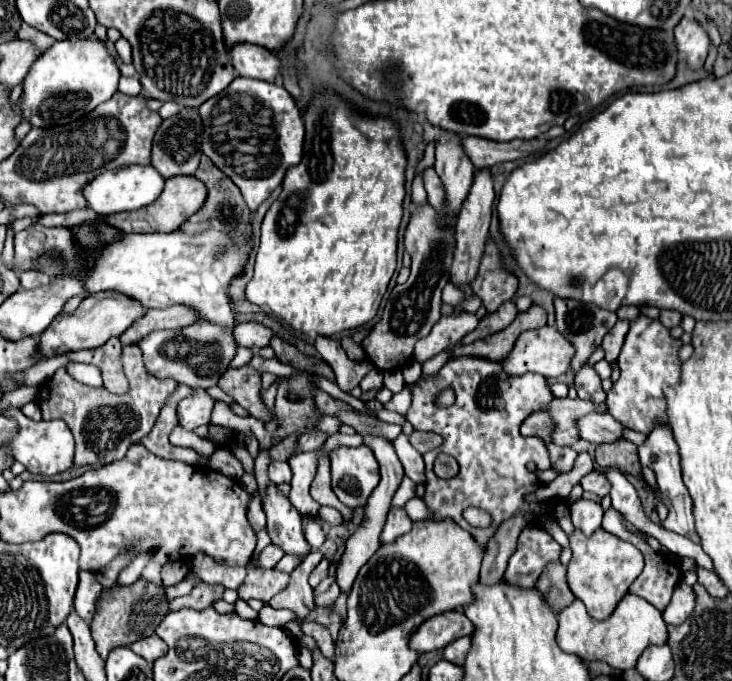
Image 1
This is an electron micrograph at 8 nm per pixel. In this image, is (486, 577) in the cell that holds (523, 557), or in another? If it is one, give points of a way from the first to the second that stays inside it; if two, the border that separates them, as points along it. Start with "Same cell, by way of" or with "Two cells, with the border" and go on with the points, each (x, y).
Two cells, with the border (503, 580), (509, 559), (516, 551), (519, 535), (526, 526)

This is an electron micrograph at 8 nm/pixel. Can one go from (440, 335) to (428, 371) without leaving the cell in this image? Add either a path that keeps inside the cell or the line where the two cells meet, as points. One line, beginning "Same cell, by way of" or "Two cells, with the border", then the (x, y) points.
Two cells, with the border (422, 364), (426, 363), (429, 359), (431, 359), (431, 357), (435, 357), (435, 355), (438, 355), (443, 351), (451, 350)

